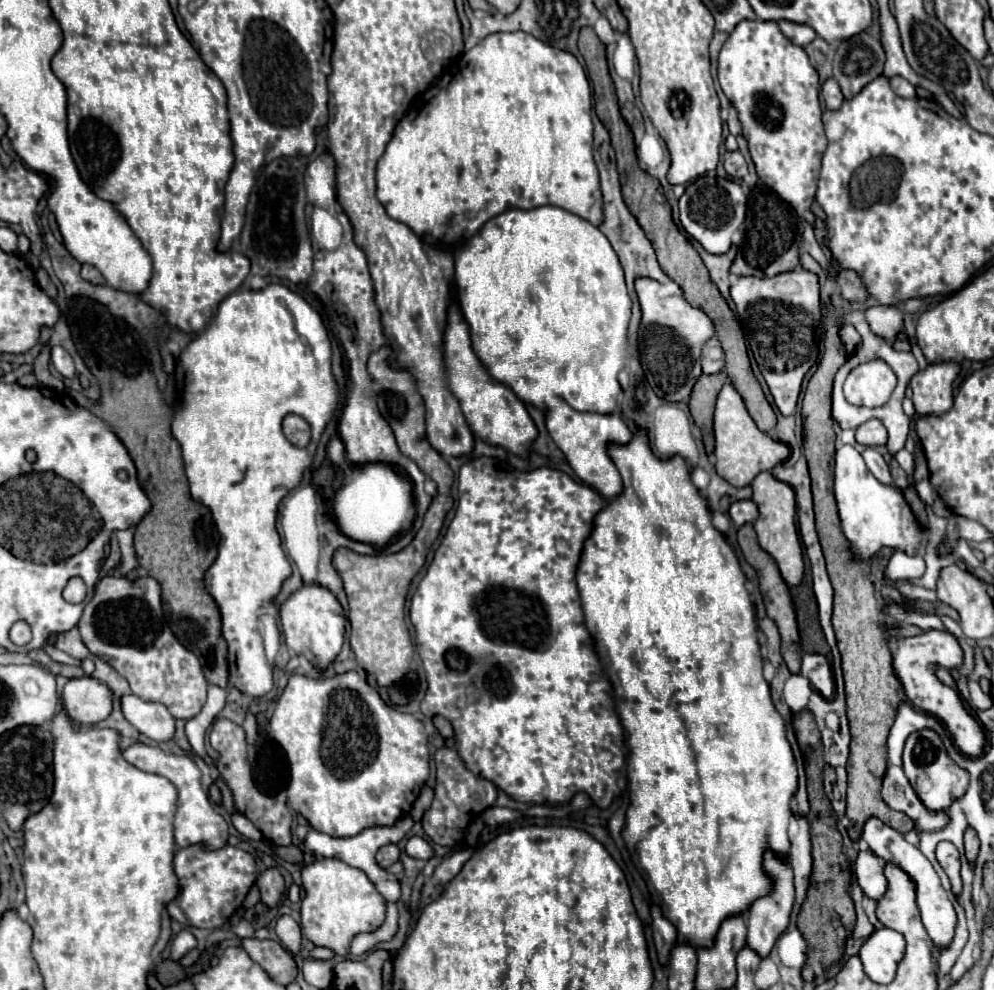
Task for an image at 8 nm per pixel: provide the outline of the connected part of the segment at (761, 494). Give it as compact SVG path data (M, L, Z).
M769 471L759 473L753 479L751 487L753 487L753 501L759 507L759 519L755 521L759 545L775 559L785 583L789 587L795 587L803 579L803 551L801 551L801 541L799 541L797 525L795 525L797 507L795 507L793 489L787 483L775 479Z

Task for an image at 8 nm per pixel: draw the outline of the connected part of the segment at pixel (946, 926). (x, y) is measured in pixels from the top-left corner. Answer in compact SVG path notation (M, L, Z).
M871 817L865 827L863 827L863 835L861 839L869 845L869 849L879 857L883 859L885 863L893 863L895 867L903 869L909 879L915 883L915 895L917 895L917 907L921 911L921 921L925 925L925 931L929 935L929 939L943 951L951 945L953 937L955 937L955 927L957 927L957 913L947 897L947 893L943 891L941 887L941 881L933 869L933 865L927 861L927 857L915 847L915 845L909 845L905 841L905 837L897 831L893 831L891 827L887 827L885 823L881 823L879 819Z

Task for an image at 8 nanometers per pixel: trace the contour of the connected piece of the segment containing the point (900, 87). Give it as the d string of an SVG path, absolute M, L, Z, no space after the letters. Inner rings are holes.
M891 77L891 89L899 97L915 97L915 87L907 79L903 79L903 77Z

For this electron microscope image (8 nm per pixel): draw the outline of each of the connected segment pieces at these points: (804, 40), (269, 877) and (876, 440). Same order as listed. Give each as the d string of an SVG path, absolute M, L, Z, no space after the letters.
M783 19L783 21L779 21L779 27L781 27L783 35L793 39L793 43L797 43L801 47L809 45L817 37L813 27L809 27L809 25L801 25L801 23L793 23L793 21L785 21Z
M267 869L265 873L261 873L257 877L257 887L261 891L261 901L267 907L277 907L281 903L285 893L285 883L283 875L277 869Z
M869 419L863 425L857 427L857 443L867 445L867 447L875 447L875 445L885 445L887 439L887 429L883 427L883 423L879 419Z

